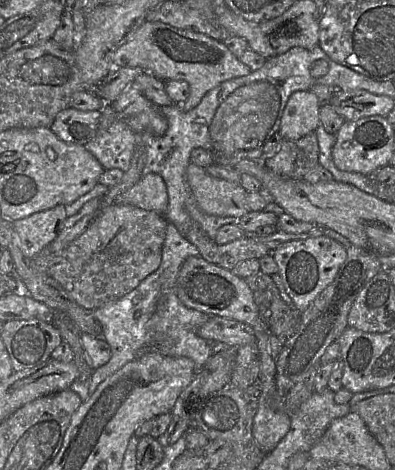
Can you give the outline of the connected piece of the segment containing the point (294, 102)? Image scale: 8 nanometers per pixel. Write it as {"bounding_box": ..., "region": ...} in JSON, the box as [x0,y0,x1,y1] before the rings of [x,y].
{"bounding_box":[278,90,320,141],"region":[[[310,90],[296,91],[283,110],[278,134],[282,139],[295,141],[316,130],[320,124],[320,104]]]}

